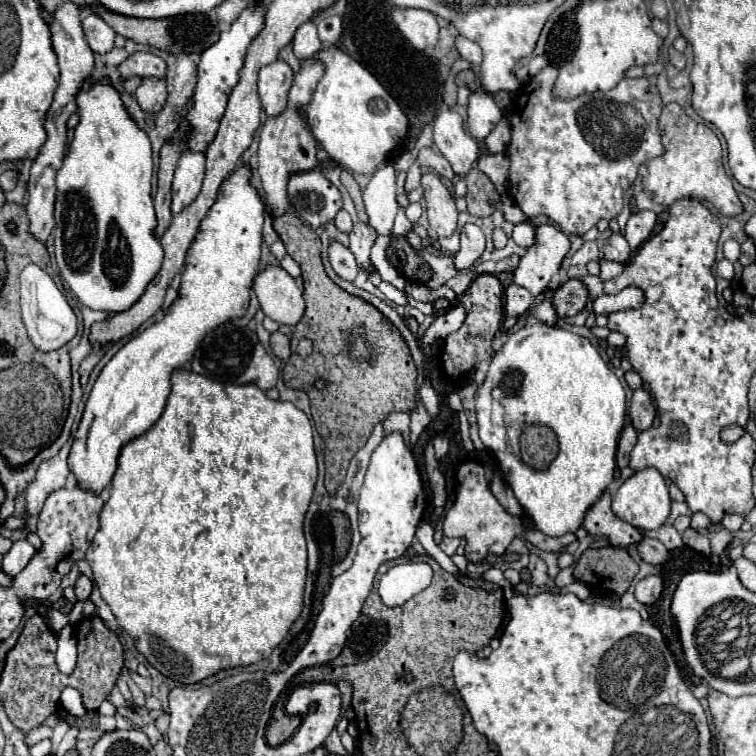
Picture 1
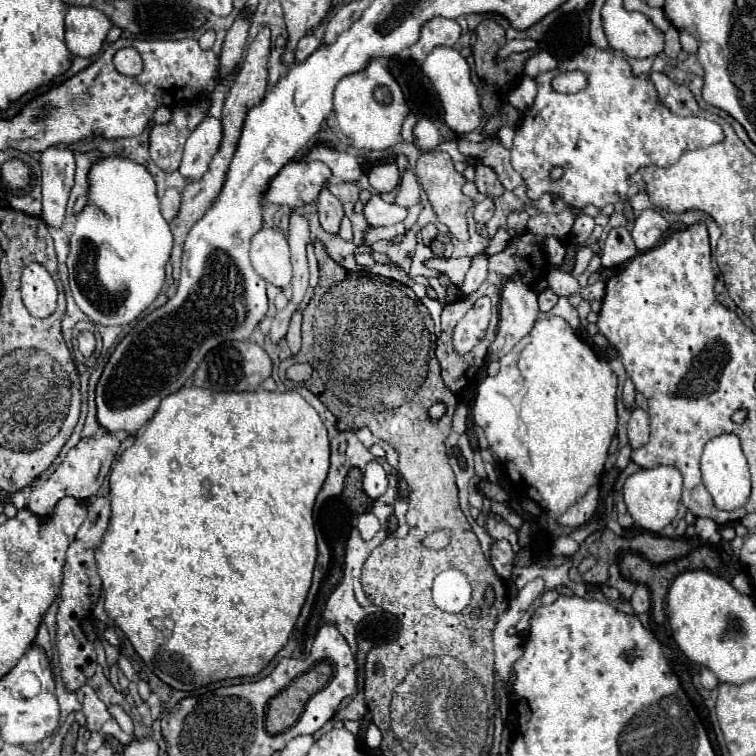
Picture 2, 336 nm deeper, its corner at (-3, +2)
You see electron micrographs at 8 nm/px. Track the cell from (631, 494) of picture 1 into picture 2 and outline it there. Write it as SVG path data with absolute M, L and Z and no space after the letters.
M653 467L653 469L639 469L637 473L629 475L623 485L623 499L627 511L635 519L635 523L651 533L659 533L667 527L675 517L681 501L681 473L675 467Z

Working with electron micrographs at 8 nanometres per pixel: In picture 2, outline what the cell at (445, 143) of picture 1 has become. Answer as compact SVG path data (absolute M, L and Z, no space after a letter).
M437 47L431 51L431 55L423 61L423 73L431 79L435 85L439 99L445 109L445 123L449 129L453 129L457 135L467 135L479 127L481 121L481 105L477 97L477 89L471 83L471 71L467 61L461 57L461 53L453 47Z

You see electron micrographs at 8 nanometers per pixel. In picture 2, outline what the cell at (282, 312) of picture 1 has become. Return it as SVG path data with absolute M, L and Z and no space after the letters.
M261 229L251 239L253 269L271 285L285 289L291 283L291 259L285 235L279 229Z

